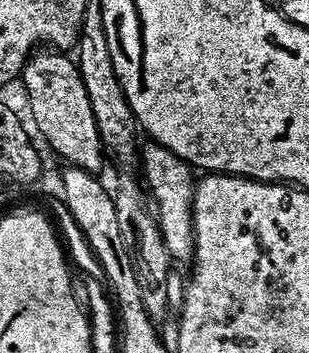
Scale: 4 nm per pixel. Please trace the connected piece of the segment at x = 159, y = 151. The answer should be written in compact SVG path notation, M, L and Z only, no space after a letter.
M157 144L149 145L143 145L140 150L140 174L144 179L145 189L156 207L160 232L168 254L175 263L189 263L194 257L195 171L187 162L180 160L180 156L168 152L168 148Z

